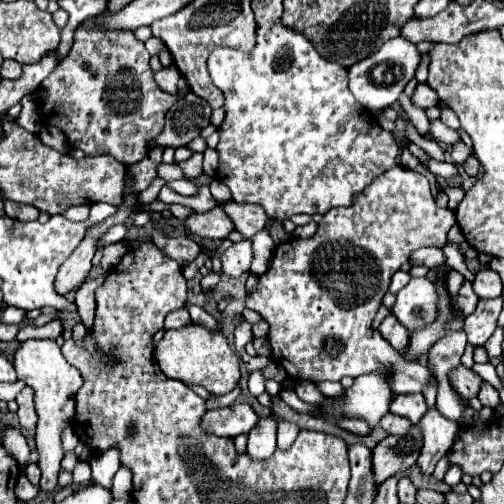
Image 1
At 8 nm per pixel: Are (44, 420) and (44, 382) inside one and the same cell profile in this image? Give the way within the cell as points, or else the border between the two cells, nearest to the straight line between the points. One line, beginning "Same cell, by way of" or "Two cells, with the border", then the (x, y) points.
Same cell, by way of (49, 401)

